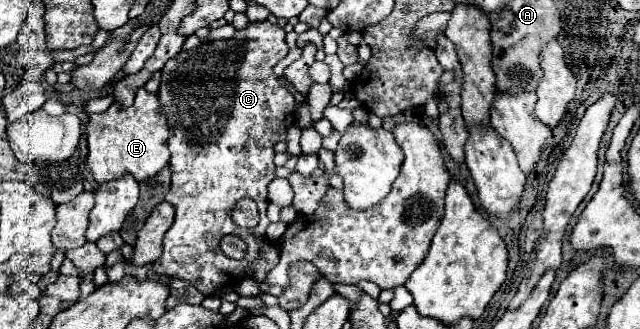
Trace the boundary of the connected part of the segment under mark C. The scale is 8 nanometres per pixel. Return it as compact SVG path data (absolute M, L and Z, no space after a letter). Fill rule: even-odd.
M265 20L265 22L251 22L247 28L235 30L235 36L229 38L229 40L215 40L215 42L201 44L201 46L197 46L197 48L193 48L193 50L179 52L179 54L173 56L173 58L165 64L165 68L163 68L161 86L159 86L159 100L161 100L161 106L163 106L163 114L165 114L165 118L167 118L167 124L169 124L171 132L177 130L177 128L185 128L185 134L179 134L179 132L177 132L177 134L171 134L171 138L169 138L169 150L171 150L169 166L171 166L171 172L173 172L173 174L171 174L171 188L169 188L169 192L165 194L165 200L175 206L175 222L173 222L173 226L167 230L167 234L165 234L165 238L163 238L163 254L161 254L161 258L153 264L153 270L155 270L157 274L161 274L161 276L187 280L187 282L191 282L191 284L193 284L201 294L205 294L205 296L211 296L219 286L229 284L229 280L233 280L233 278L239 278L239 276L241 276L241 278L251 278L251 276L253 276L253 270L251 270L249 264L259 256L261 244L257 244L257 238L265 238L265 230L267 230L267 226L269 226L269 218L265 216L265 210L267 210L267 204L269 204L269 202L267 202L267 184L275 178L275 174L273 174L273 172L275 172L273 146L275 146L279 140L283 140L283 138L287 136L287 128L293 124L293 118L295 118L295 114L293 114L295 100L293 100L293 96L289 94L289 90L281 86L279 78L273 74L273 66L275 66L281 58L285 58L287 52L289 52L289 46L287 46L287 42L285 42L285 30L283 30L281 26L271 24L269 20ZM241 198L251 198L251 200L255 200L257 206L259 206L259 216L261 216L261 220L259 220L259 224L257 224L257 238L255 238L255 230L239 228L239 226L231 220L231 208L233 208L233 206L237 204L237 200L241 200ZM227 234L237 234L237 236L247 244L247 254L245 254L243 260L227 258L227 256L221 252L219 242L221 242L221 238L227 236Z

